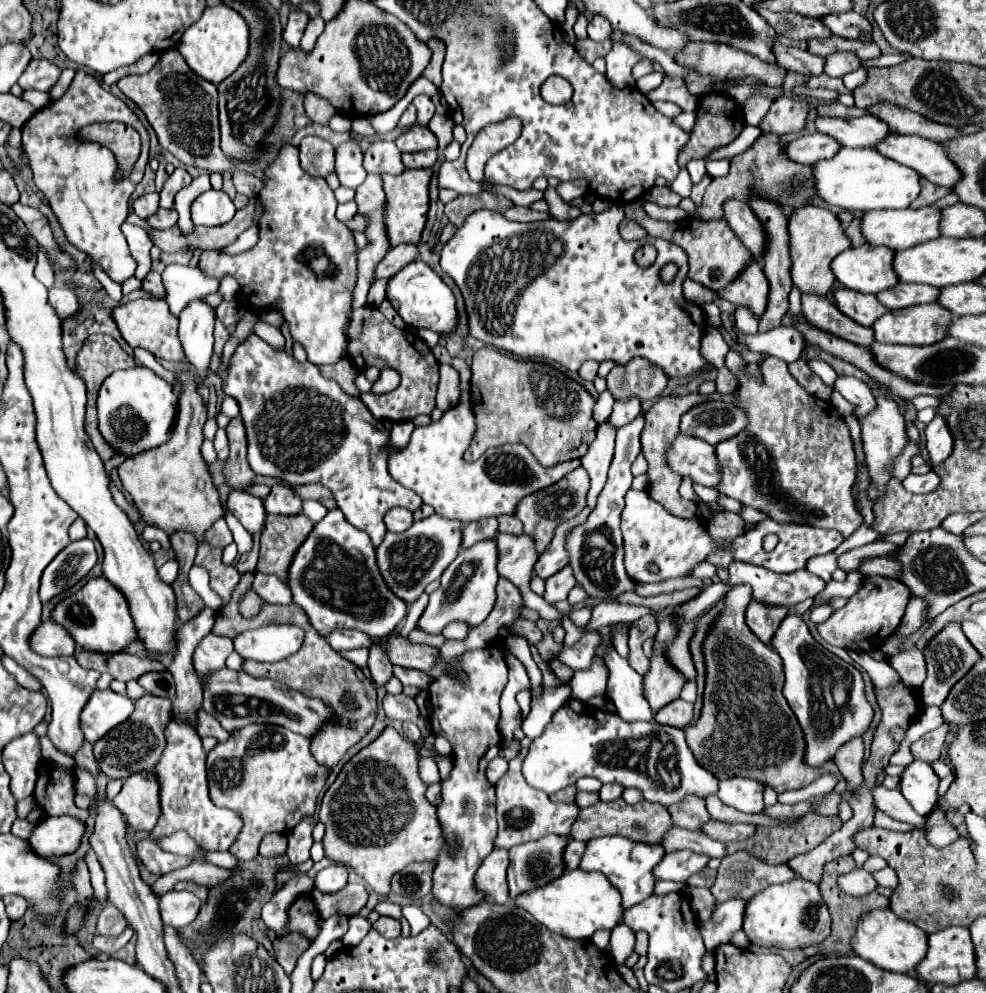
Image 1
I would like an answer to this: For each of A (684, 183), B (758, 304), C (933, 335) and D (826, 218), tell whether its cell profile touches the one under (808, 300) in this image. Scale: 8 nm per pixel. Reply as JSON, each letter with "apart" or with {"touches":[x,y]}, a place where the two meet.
{"A":"apart","B":"apart","C":{"touches":[874,333]},"D":{"touches":[816,293]}}

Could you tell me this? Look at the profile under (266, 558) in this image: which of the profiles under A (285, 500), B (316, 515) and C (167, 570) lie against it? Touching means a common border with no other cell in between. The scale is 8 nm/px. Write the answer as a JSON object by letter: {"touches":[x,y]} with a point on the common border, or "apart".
{"A":{"touches":[283,514]},"B":{"touches":[308,517]},"C":"apart"}

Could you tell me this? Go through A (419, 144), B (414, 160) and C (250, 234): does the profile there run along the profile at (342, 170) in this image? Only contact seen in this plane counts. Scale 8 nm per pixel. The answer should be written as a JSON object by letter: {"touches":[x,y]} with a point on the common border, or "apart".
{"A":"apart","B":"apart","C":"apart"}

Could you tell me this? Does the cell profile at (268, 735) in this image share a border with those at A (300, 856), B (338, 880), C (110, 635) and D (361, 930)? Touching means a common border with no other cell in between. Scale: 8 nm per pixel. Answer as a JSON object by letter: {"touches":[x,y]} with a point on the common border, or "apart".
{"A":{"touches":[299,822]},"B":"apart","C":"apart","D":"apart"}

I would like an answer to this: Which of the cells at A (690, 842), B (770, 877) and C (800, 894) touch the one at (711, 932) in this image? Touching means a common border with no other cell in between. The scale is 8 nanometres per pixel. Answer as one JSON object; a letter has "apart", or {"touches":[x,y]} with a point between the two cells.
{"A":"apart","B":{"touches":[733,898]},"C":{"touches":[743,914]}}

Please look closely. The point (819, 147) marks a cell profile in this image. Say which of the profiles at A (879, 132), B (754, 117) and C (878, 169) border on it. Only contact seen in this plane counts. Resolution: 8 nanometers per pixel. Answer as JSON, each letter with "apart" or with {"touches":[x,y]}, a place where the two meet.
{"A":{"touches":[830,135]},"B":"apart","C":{"touches":[827,158]}}

